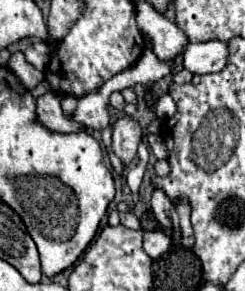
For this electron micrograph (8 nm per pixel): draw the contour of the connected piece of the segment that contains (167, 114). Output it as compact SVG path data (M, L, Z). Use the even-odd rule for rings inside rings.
M162 95L162 97L158 99L158 103L156 103L156 115L158 115L158 119L160 119L160 121L166 121L166 119L170 119L174 113L176 113L176 103L172 101L170 95Z

